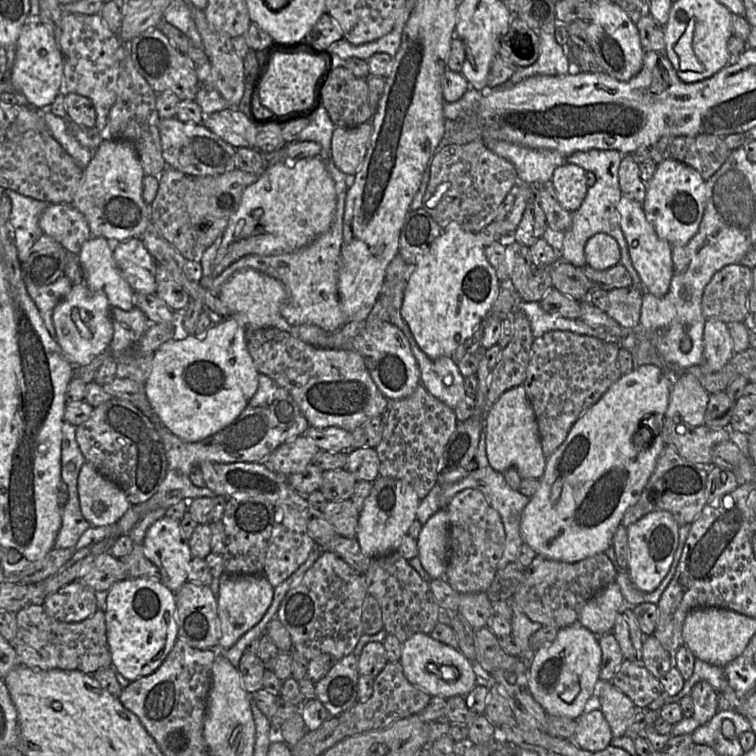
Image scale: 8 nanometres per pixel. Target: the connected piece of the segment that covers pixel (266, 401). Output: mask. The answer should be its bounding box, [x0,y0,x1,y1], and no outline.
[75,374,309,550]

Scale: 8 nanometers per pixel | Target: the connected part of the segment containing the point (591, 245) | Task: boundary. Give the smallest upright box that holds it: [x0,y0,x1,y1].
[584,233,620,270]

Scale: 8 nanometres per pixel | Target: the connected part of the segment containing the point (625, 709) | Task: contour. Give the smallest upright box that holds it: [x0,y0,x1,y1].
[599,680,635,737]

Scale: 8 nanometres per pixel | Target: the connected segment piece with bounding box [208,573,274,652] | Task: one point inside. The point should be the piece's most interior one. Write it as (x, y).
(243, 600)

